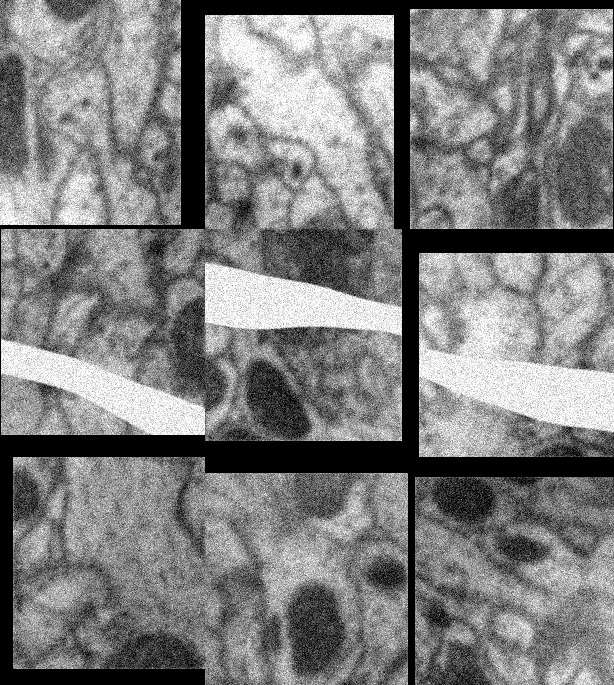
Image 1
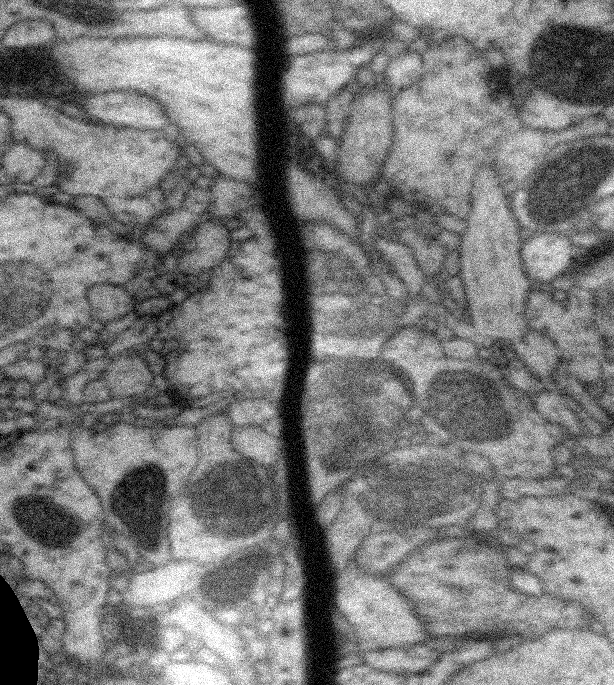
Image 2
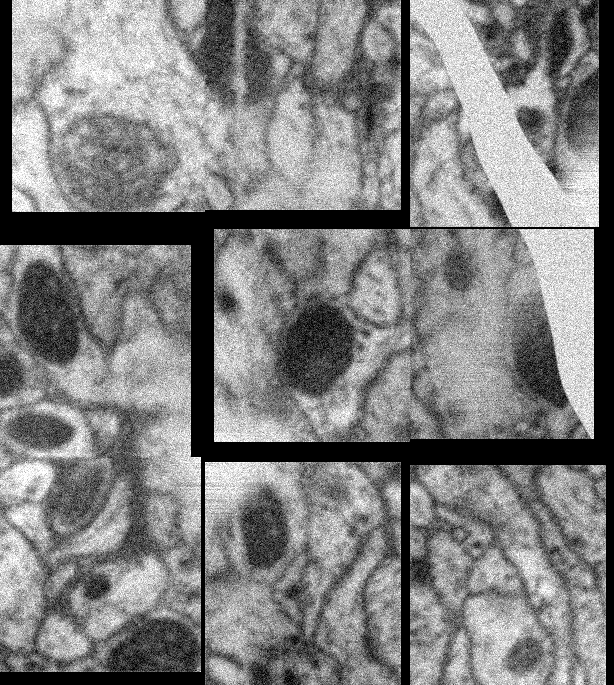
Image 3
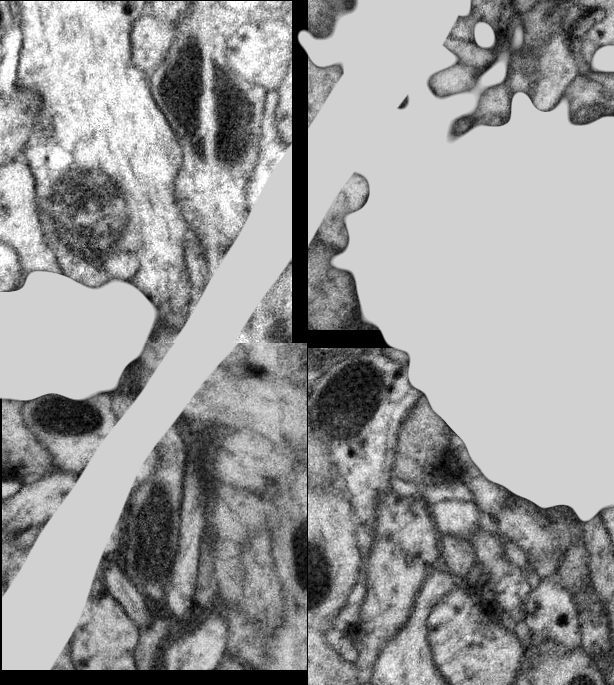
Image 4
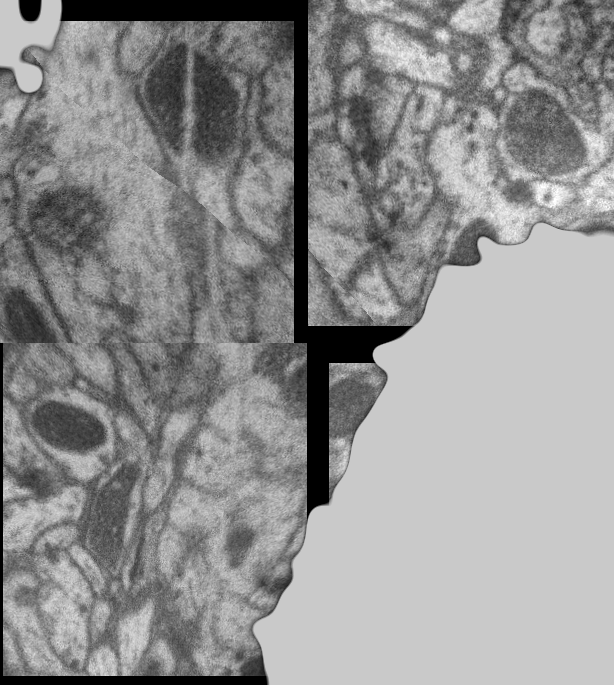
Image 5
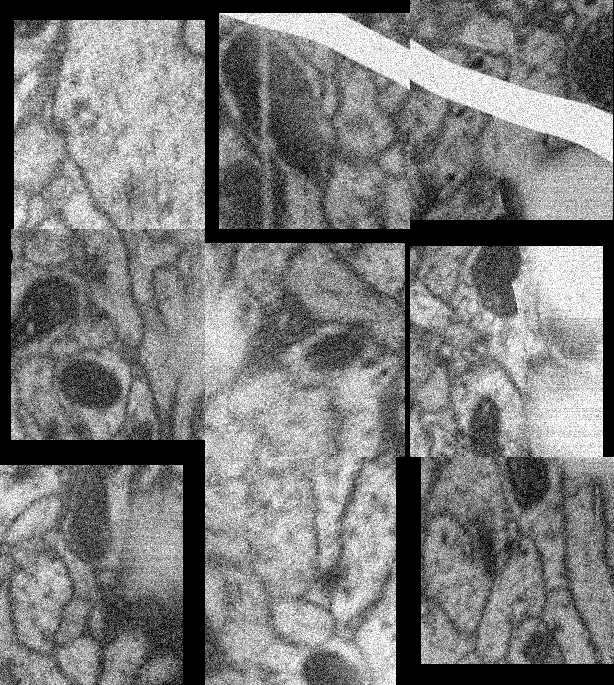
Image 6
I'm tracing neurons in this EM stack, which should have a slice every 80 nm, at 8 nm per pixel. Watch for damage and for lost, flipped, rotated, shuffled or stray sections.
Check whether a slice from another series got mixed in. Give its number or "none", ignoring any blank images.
2

